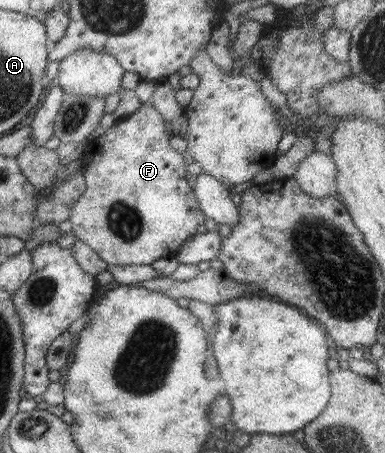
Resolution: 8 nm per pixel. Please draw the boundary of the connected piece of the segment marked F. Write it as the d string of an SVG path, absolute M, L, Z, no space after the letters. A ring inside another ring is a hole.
M142 105L131 116L113 123L104 134L89 139L85 145L81 155L85 191L70 207L68 219L71 234L97 253L107 266L150 265L155 259L175 257L178 248L202 224L204 214L185 180L188 159L171 147L170 136L159 113L151 105Z

